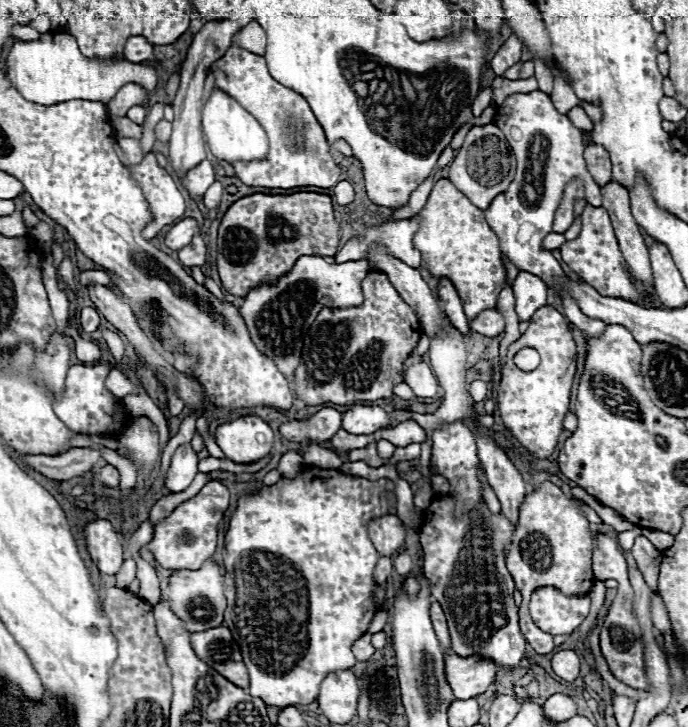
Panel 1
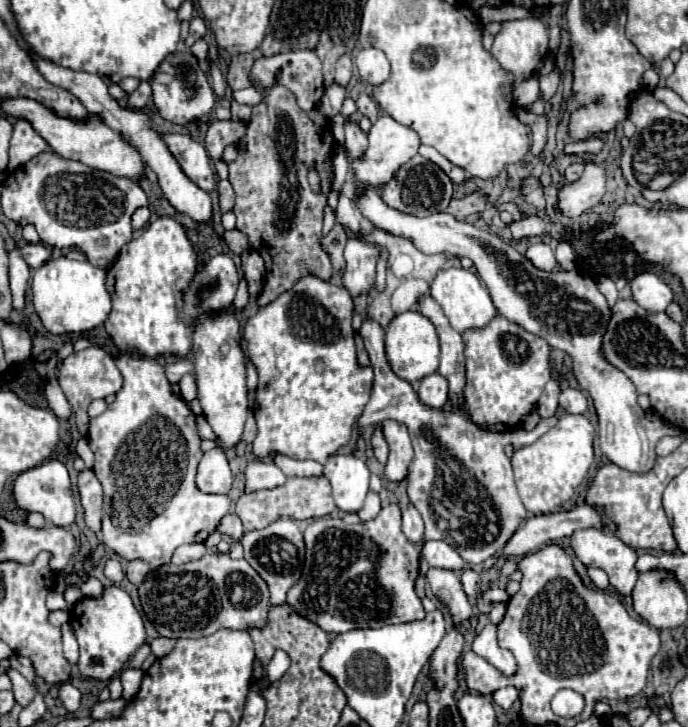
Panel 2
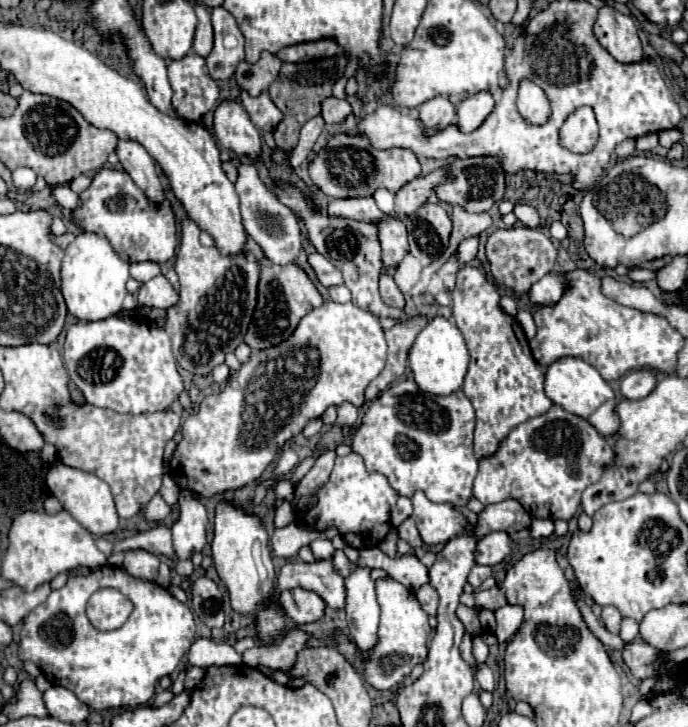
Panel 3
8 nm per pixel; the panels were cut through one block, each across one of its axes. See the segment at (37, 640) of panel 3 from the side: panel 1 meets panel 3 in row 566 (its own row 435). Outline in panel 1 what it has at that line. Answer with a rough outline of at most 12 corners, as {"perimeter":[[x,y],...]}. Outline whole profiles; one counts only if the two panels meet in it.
{"perimeter":[[74,364],[54,412],[80,434],[116,438],[132,414],[104,386],[128,364]]}

